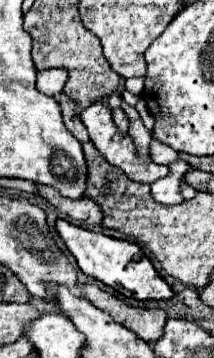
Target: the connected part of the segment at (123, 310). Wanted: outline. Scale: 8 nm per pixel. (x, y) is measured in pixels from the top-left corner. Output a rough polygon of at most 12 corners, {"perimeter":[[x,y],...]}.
{"perimeter":[[85,286],[91,304],[111,314],[141,340],[163,336],[165,310],[129,306],[97,286]]}

